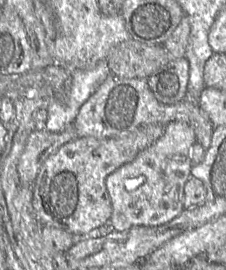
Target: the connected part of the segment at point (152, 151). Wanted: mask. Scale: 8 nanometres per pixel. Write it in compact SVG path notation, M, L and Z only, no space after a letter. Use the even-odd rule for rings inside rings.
M170 122L161 137L133 161L106 177L105 185L112 204L112 214L107 224L114 231L123 232L133 226L159 226L177 217L184 209L204 204L206 188L200 179L190 174L190 151L195 142L195 132L188 123Z

